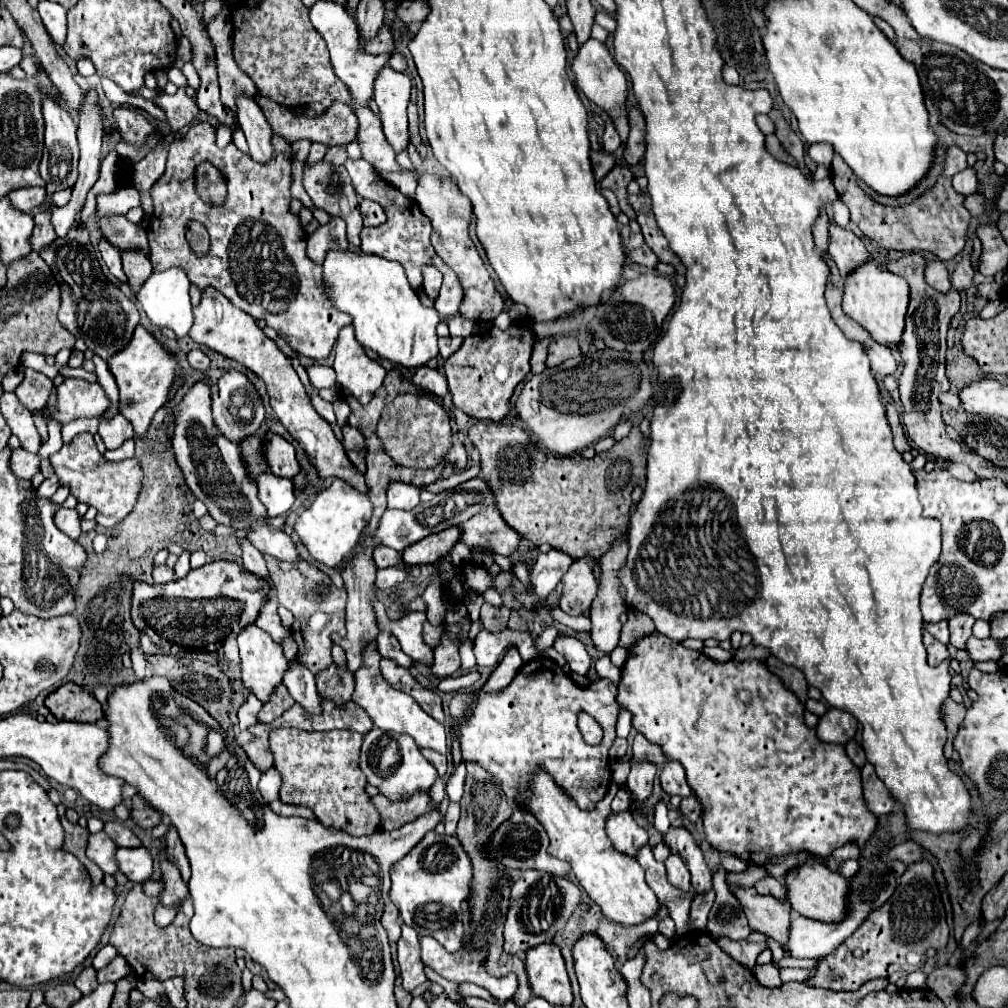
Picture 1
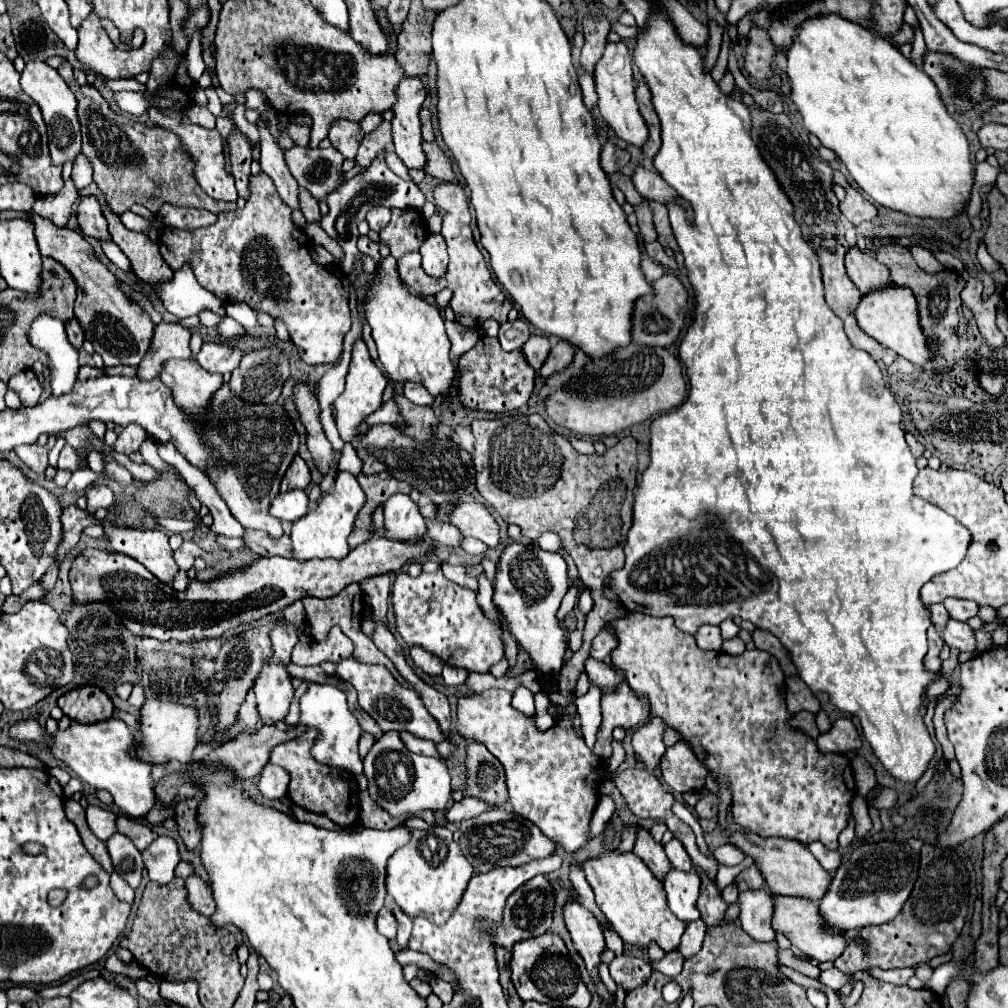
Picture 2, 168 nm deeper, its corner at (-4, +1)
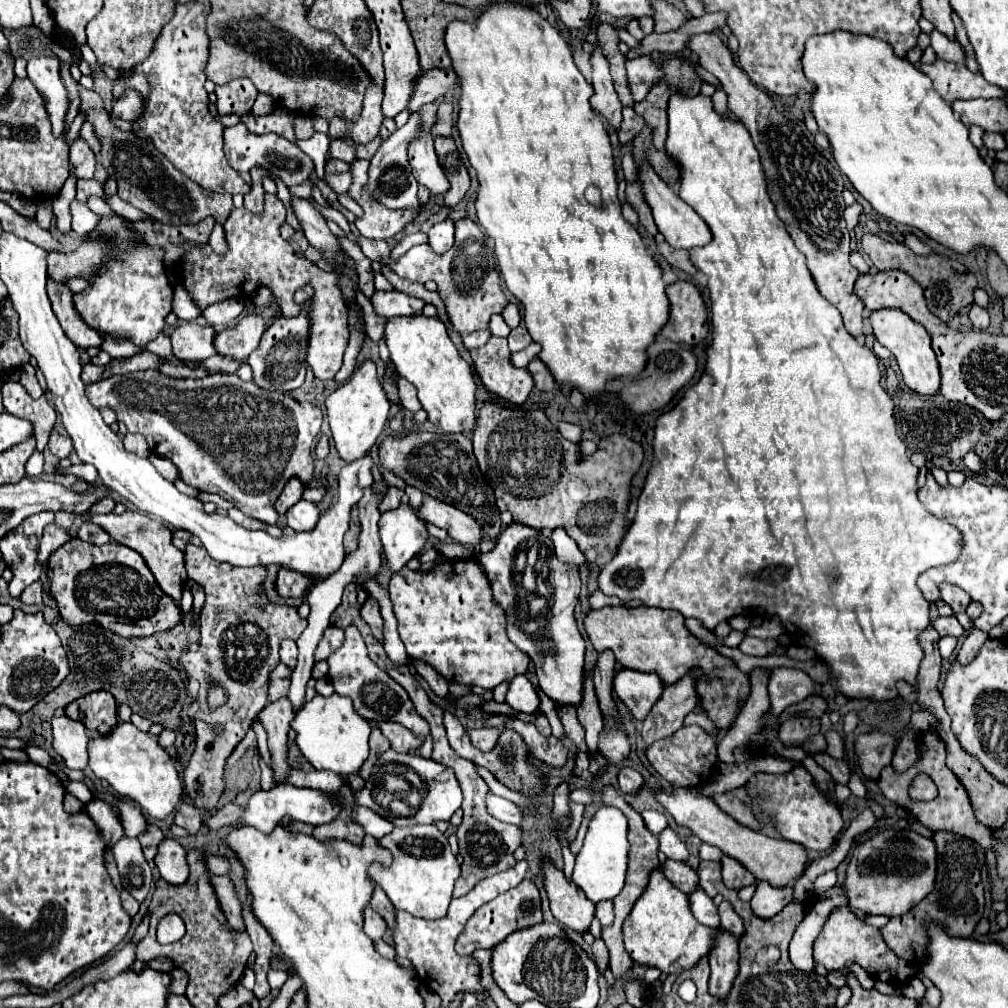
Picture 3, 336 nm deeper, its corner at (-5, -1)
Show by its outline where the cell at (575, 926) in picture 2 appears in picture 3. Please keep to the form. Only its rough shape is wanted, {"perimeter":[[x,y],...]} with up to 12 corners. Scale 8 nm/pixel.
{"perimeter":[[550,862],[542,872],[554,918],[588,932],[594,904]]}

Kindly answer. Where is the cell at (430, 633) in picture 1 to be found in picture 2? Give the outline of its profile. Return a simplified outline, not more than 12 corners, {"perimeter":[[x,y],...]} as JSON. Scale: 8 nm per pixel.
{"perimeter":[[425,562],[391,590],[397,632],[447,666],[489,672],[503,628]]}

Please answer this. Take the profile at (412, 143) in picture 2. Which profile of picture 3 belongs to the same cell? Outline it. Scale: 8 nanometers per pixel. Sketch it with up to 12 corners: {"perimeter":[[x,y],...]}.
{"perimeter":[[430,134],[410,142],[412,174],[432,194],[450,188]]}

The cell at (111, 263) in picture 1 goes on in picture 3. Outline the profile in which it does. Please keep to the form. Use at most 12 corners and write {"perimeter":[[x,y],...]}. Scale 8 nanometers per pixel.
{"perimeter":[[78,180],[76,200],[86,204],[90,196],[102,196],[96,180]]}

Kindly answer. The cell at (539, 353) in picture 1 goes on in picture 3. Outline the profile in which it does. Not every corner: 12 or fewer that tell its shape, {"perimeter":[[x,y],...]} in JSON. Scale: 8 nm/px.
{"perimeter":[[536,342],[512,354],[516,368],[526,368],[538,354]]}

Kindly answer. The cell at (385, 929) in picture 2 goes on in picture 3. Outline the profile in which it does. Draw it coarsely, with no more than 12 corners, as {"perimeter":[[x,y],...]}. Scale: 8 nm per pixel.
{"perimeter":[[364,910],[364,930],[372,940],[384,936],[386,920],[378,912]]}

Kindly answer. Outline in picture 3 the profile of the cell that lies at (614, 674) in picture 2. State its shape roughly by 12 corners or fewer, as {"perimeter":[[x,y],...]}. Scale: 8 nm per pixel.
{"perimeter":[[618,670],[614,692],[644,720],[664,684],[656,674]]}

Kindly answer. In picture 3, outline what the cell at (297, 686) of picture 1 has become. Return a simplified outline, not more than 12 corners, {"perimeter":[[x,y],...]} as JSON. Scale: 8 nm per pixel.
{"perimeter":[[316,694],[292,722],[316,770],[352,774],[370,724],[350,698]]}

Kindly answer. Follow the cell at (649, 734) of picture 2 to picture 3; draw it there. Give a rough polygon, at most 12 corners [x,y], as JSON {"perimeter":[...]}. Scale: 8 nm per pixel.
{"perimeter":[[694,676],[664,688],[642,722],[646,746],[670,738],[698,706]]}

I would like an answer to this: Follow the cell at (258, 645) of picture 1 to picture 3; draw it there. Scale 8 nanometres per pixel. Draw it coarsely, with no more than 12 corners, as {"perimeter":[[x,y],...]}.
{"perimeter":[[288,698],[268,702],[258,720],[268,734],[276,778],[292,768],[286,740],[294,710]]}

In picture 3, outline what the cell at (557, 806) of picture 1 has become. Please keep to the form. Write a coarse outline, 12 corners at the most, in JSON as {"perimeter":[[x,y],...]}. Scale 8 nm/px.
{"perimeter":[[650,872],[622,926],[638,964],[666,974],[710,952],[686,894]]}

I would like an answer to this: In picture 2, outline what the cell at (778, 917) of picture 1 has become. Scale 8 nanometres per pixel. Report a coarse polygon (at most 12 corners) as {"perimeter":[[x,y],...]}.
{"perimeter":[[777,896],[773,930],[819,962],[853,938],[831,932],[809,898]]}

